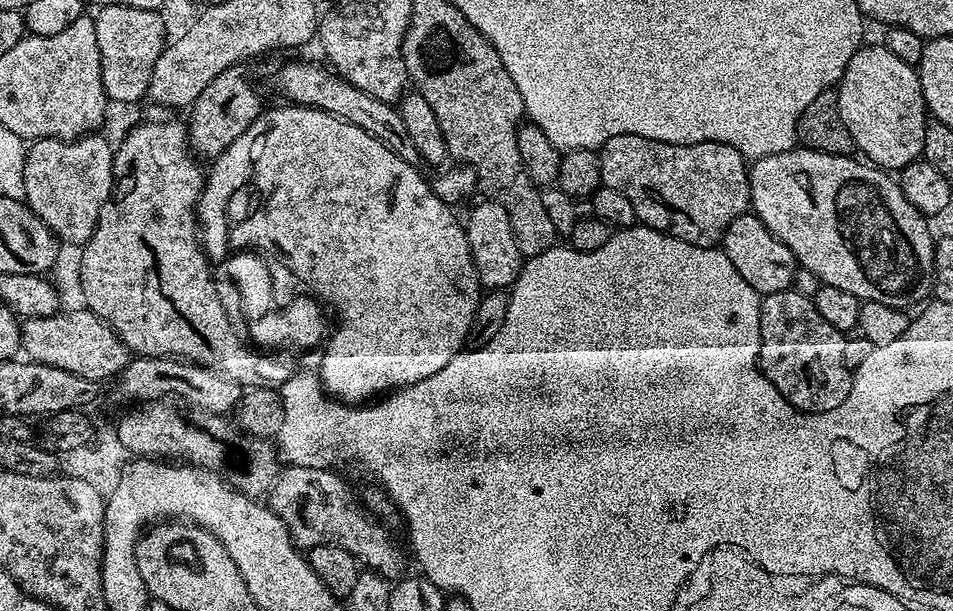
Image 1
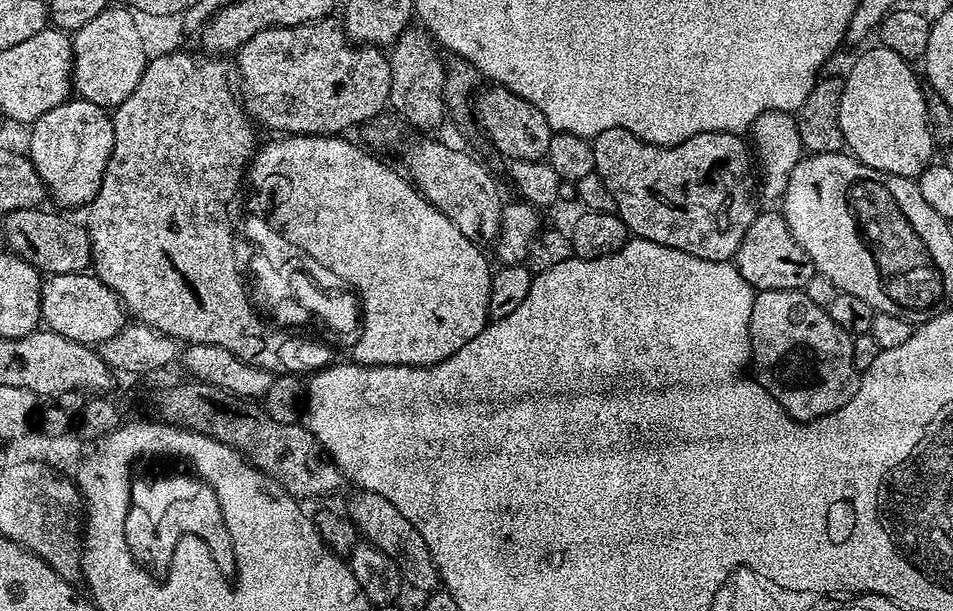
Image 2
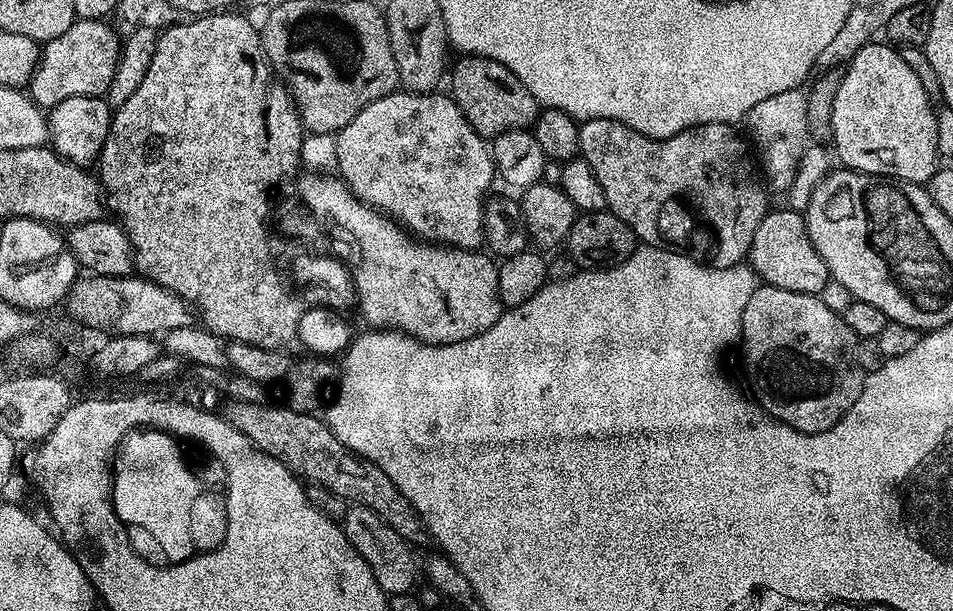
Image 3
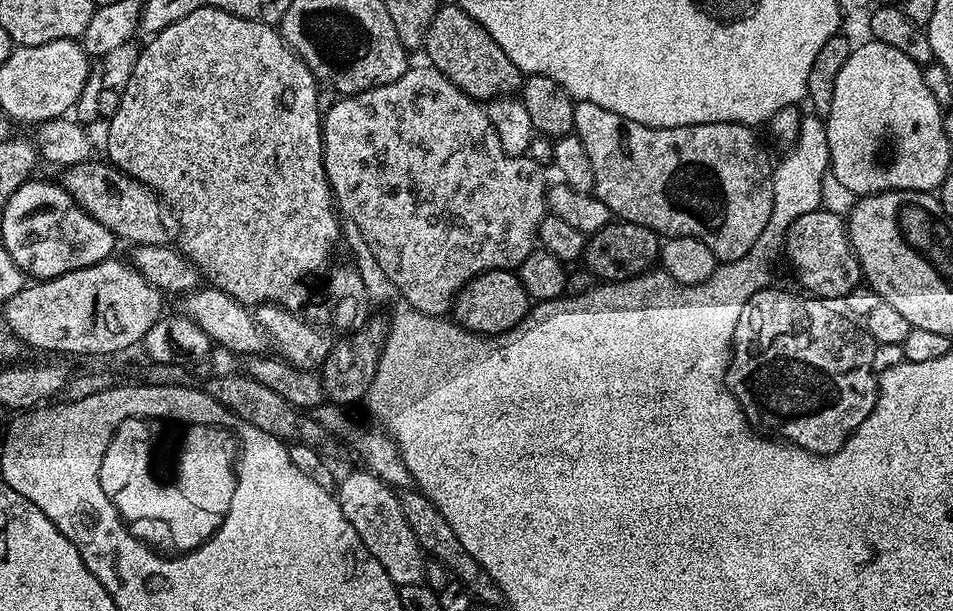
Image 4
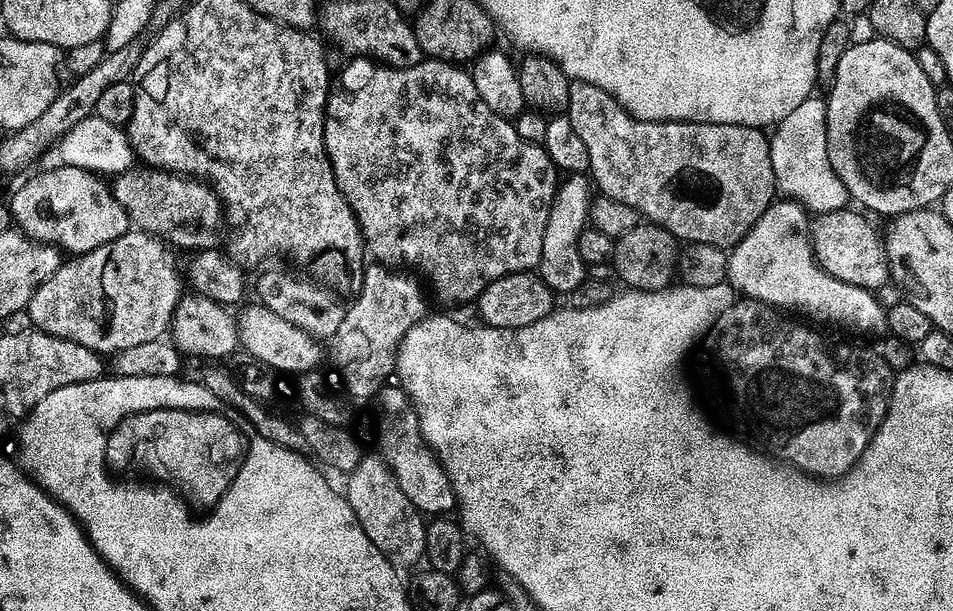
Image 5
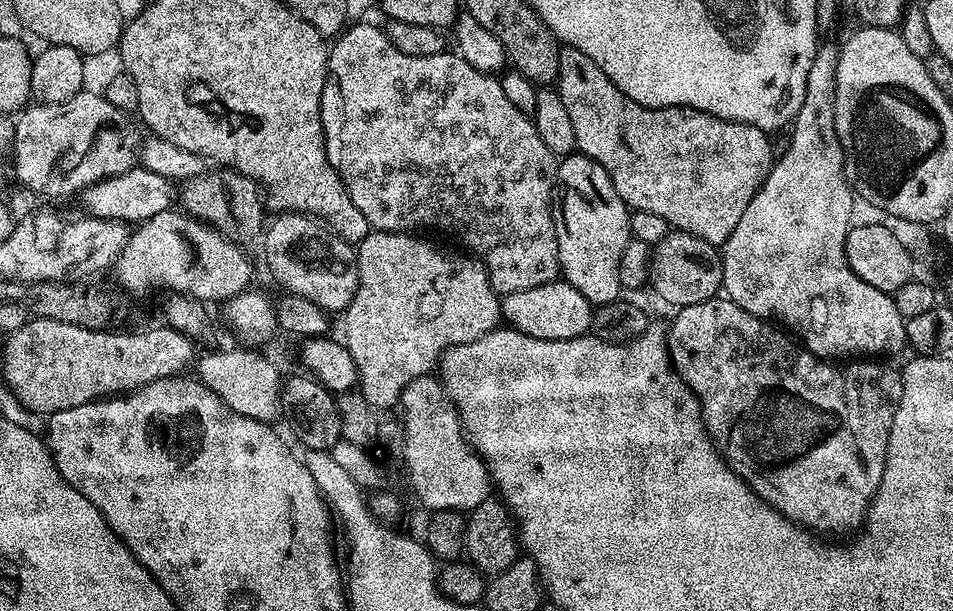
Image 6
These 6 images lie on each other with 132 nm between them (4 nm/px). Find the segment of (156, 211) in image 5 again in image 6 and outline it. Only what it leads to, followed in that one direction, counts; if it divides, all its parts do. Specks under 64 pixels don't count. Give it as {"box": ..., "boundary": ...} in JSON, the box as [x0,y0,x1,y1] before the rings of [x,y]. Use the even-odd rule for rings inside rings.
{"box":[178,170,266,246],"boundary":[[[235,170],[207,171],[202,176],[192,176],[183,181],[178,192],[178,204],[189,216],[204,221],[211,228],[218,229],[227,240],[235,244],[248,246],[251,240],[259,241],[266,227],[264,212],[266,204],[261,189],[255,180]],[[181,204],[181,205],[180,205]]]}

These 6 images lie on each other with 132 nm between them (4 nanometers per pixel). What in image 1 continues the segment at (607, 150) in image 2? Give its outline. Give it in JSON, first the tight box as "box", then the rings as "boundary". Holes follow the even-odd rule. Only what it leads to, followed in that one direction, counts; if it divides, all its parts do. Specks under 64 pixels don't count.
{"box":[598,134,750,248],"boundary":[[[618,134],[598,149],[602,166],[601,185],[618,190],[630,198],[637,221],[643,227],[665,232],[668,236],[682,238],[694,246],[710,248],[721,243],[726,226],[750,208],[749,165],[746,158],[734,146],[722,142],[698,142],[697,144],[667,144],[638,134]]]}

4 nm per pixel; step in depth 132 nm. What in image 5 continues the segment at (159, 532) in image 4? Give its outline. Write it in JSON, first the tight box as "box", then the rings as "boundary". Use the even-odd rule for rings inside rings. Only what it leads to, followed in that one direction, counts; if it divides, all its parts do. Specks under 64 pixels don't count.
{"box":[105,408,246,506],"boundary":[[[177,408],[136,412],[108,433],[105,457],[128,464],[133,456],[157,476],[153,476],[157,481],[167,482],[193,505],[214,506],[234,482],[246,451],[246,436],[236,429],[234,421],[220,415],[219,411],[183,412]]]}

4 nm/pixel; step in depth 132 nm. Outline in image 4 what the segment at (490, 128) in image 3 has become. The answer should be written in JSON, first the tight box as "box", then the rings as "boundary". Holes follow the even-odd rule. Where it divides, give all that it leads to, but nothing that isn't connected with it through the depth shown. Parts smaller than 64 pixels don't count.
{"box":[422,2,522,102],"boundary":[[[455,2],[441,3],[440,8],[434,14],[434,22],[430,22],[430,30],[426,30],[424,35],[422,52],[423,55],[428,55],[427,63],[431,67],[437,68],[443,76],[450,78],[450,82],[454,82],[454,86],[458,86],[458,90],[462,90],[472,100],[481,102],[498,100],[502,96],[510,96],[521,91],[522,73],[520,68],[514,66],[514,62],[510,62],[510,58],[506,58],[502,46],[498,46],[498,42],[494,42],[491,34],[477,20],[470,18],[470,14],[466,14],[466,10],[459,8]]]}

